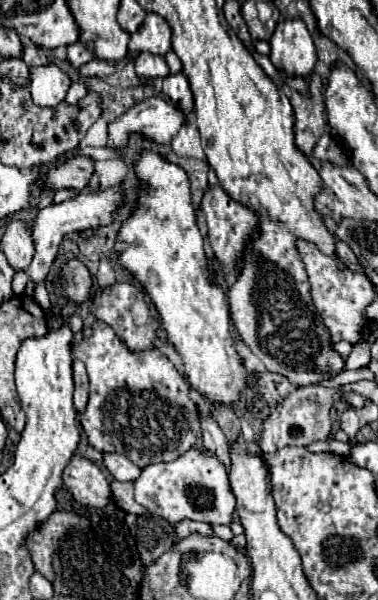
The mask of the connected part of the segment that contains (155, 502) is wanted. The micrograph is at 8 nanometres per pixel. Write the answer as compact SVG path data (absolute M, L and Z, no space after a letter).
M188 450L174 462L150 464L142 470L136 484L136 502L150 514L162 516L172 524L180 520L200 520L208 524L230 524L236 498L230 490L226 468L208 452Z

